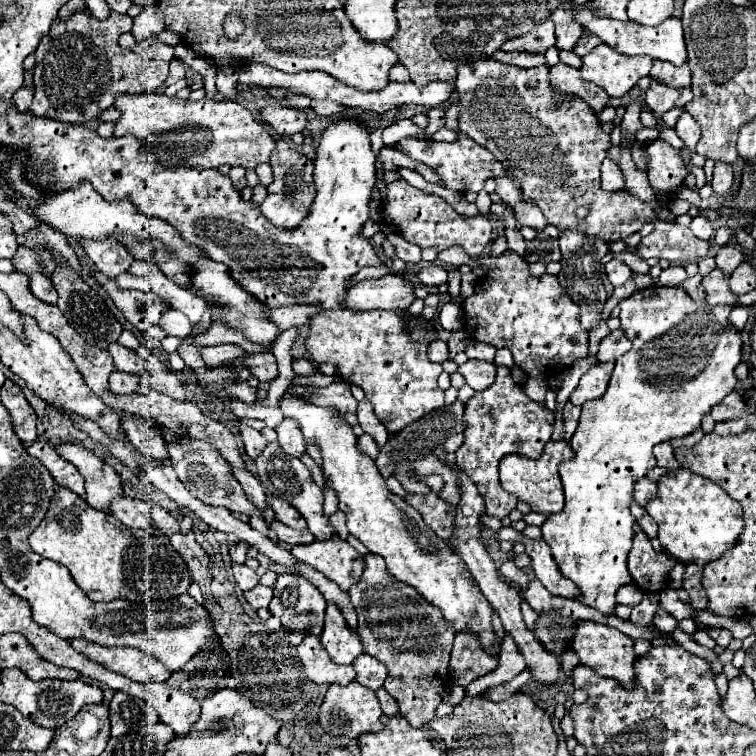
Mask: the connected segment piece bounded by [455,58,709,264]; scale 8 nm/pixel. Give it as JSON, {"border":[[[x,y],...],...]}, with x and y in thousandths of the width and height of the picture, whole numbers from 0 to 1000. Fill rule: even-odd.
{"border":[[[636,77],[626,79],[626,85],[612,85],[604,90],[604,124],[607,124],[607,175],[628,185],[634,193],[644,196],[655,204],[655,209],[668,220],[673,230],[687,241],[692,249],[694,262],[705,265],[721,283],[724,294],[737,299],[739,304],[769,304],[779,315],[795,315],[795,317],[824,317],[840,307],[848,304],[851,296],[864,294],[866,304],[853,312],[853,344],[858,339],[880,341],[885,347],[922,347],[935,339],[938,320],[925,317],[909,299],[901,296],[885,296],[874,294],[861,272],[856,267],[848,267],[837,257],[821,251],[821,254],[800,254],[795,251],[792,241],[792,222],[795,214],[803,206],[803,198],[808,196],[806,177],[798,175],[795,161],[790,159],[790,151],[771,135],[771,132],[745,132],[742,138],[734,138],[737,122],[726,114],[726,90],[724,87],[708,87],[708,90],[687,90],[676,85],[657,82],[652,77]],[[700,106],[710,106],[710,116],[700,116]],[[766,272],[776,272],[779,283],[774,291],[761,288],[761,278]]]}

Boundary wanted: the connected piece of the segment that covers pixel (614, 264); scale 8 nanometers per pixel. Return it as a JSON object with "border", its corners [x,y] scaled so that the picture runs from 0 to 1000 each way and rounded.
{"border":[[[811,341],[808,347],[800,349],[800,360],[803,360],[803,368],[806,368],[806,373],[811,378],[821,378],[821,376],[827,376],[837,365],[835,354],[827,347],[816,344],[816,341]]]}

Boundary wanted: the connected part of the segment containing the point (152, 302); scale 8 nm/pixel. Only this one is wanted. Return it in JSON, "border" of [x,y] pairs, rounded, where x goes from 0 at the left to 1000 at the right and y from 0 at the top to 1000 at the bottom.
{"border":[[[120,357],[120,365],[147,392],[168,426],[173,426],[187,439],[192,439],[197,431],[208,430],[214,417],[221,413],[218,402],[213,402],[213,397],[208,397],[208,392],[200,386],[163,384],[155,378],[152,368],[144,368],[131,357]]]}

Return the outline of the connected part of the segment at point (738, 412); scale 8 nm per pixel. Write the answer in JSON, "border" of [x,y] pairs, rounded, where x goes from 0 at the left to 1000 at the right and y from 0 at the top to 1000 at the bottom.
{"border":[[[967,519],[964,524],[956,526],[954,534],[943,537],[940,542],[940,550],[946,558],[954,558],[954,556],[964,556],[964,553],[975,553],[975,550],[983,550],[985,548],[985,529],[980,526],[980,521],[975,519]]]}

